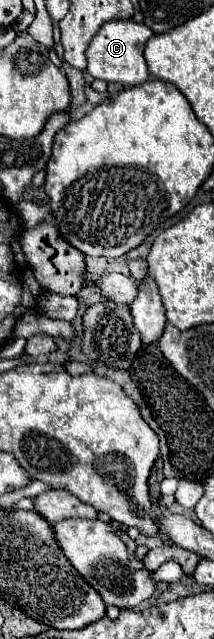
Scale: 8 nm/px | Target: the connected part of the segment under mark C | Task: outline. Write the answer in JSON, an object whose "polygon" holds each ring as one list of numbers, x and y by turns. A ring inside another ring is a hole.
{"polygon":[[132,19,108,21,100,27,94,35,90,45,86,47,86,71,94,79,102,79,106,83,122,83,122,85,140,85,150,79,146,59,144,59,144,45,154,33,144,25]]}

